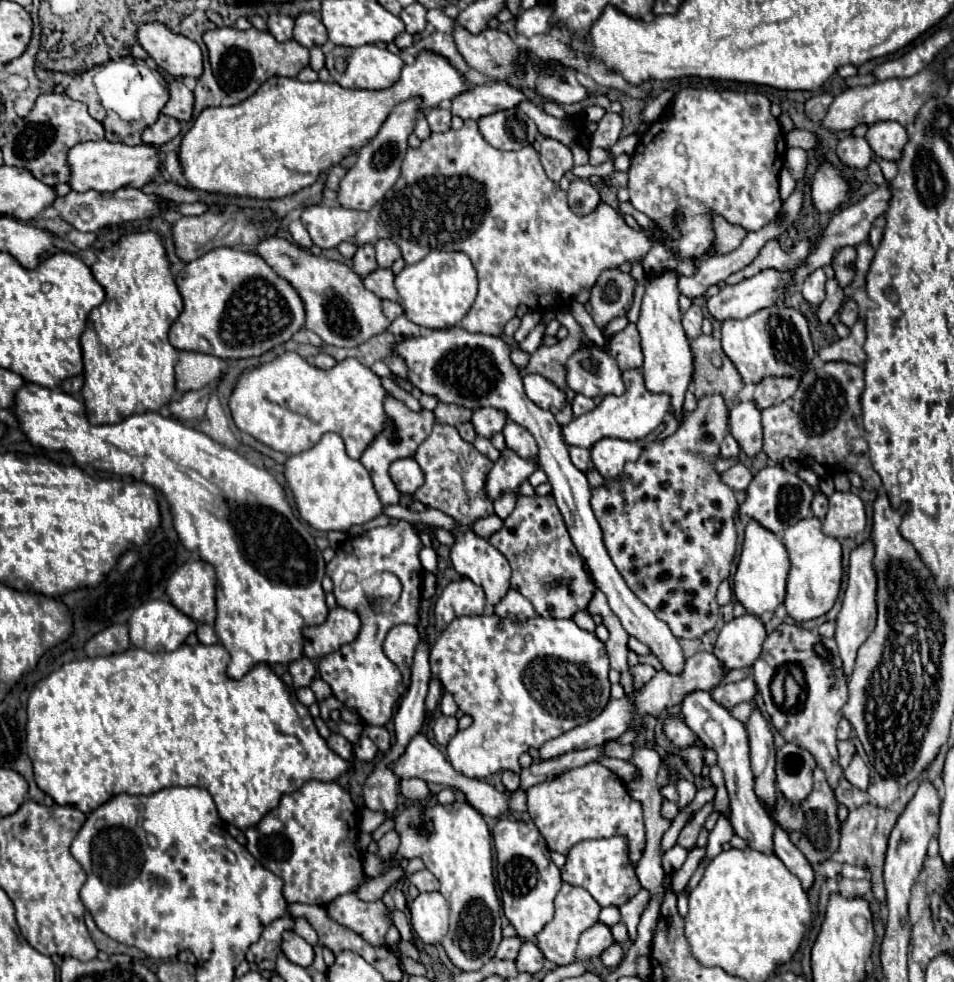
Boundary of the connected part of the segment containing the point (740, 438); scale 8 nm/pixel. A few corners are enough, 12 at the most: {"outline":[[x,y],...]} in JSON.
{"outline":[[753,400],[731,408],[731,434],[747,456],[763,446],[761,410]]}

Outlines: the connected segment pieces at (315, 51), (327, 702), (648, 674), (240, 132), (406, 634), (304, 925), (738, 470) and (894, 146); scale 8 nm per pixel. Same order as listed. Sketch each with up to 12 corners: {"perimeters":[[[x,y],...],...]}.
{"perimeters":[[[321,46],[311,48],[309,66],[317,72],[325,66]],[[333,695],[319,704],[320,717],[327,722],[328,714],[345,705]],[[649,664],[631,668],[633,684],[639,688],[655,676],[655,668]],[[421,50],[385,90],[269,78],[205,108],[189,188],[283,198],[373,140],[391,110],[471,86]],[[415,626],[391,628],[383,644],[387,658],[409,686],[419,632]],[[295,920],[295,932],[311,946],[317,944],[317,932],[307,920]],[[737,464],[721,480],[737,492],[747,490],[753,474]],[[877,122],[867,142],[883,160],[901,160],[907,130],[899,122]]]}

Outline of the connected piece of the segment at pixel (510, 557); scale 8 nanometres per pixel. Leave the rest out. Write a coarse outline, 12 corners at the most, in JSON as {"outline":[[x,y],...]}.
{"outline":[[521,496],[489,542],[543,618],[585,610],[583,570],[553,496]]}

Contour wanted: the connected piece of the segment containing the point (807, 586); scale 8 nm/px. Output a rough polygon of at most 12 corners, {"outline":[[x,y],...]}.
{"outline":[[811,516],[783,532],[795,622],[827,614],[843,578],[839,540]]}

